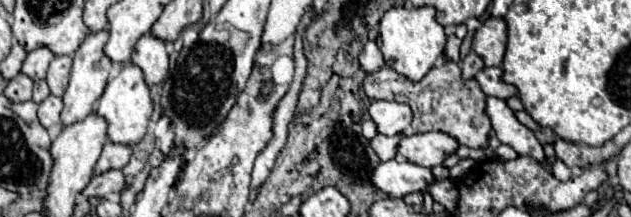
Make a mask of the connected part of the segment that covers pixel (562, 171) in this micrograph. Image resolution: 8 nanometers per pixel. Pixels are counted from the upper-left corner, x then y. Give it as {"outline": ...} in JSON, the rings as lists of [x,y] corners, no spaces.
{"outline":[[[559,159],[553,163],[551,169],[553,169],[553,175],[555,175],[559,181],[567,181],[567,179],[571,179],[571,175],[573,175],[573,171],[571,171],[563,161],[559,161]]]}

